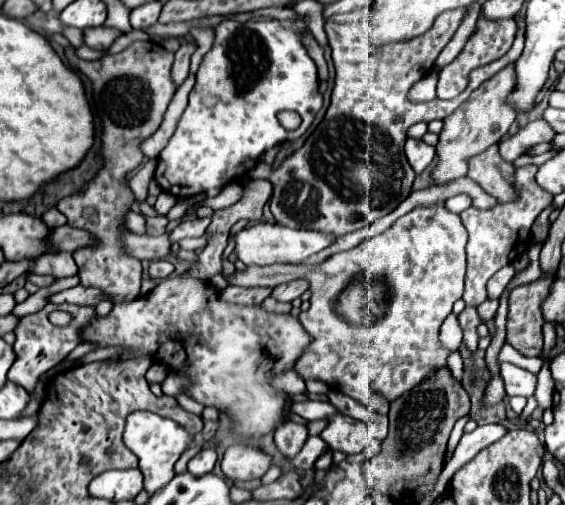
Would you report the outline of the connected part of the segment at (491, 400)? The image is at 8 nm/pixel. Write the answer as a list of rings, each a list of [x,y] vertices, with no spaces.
[[[494,375],[492,381],[490,381],[490,385],[488,385],[488,389],[486,389],[486,405],[496,405],[504,397],[506,397],[506,391],[504,391],[502,377]]]

